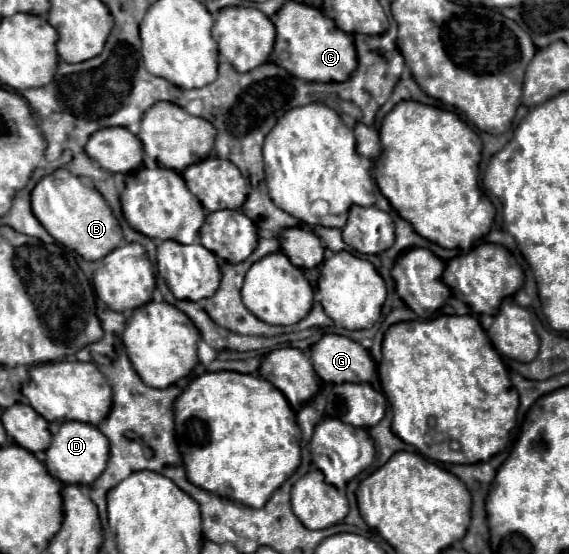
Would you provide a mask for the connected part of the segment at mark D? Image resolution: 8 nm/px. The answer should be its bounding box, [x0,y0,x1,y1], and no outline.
[46,423,110,485]

